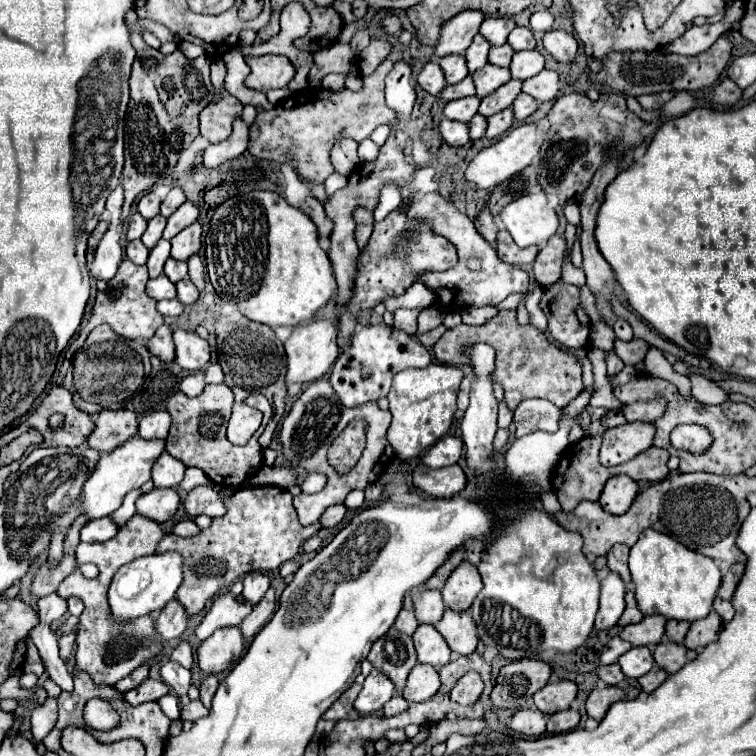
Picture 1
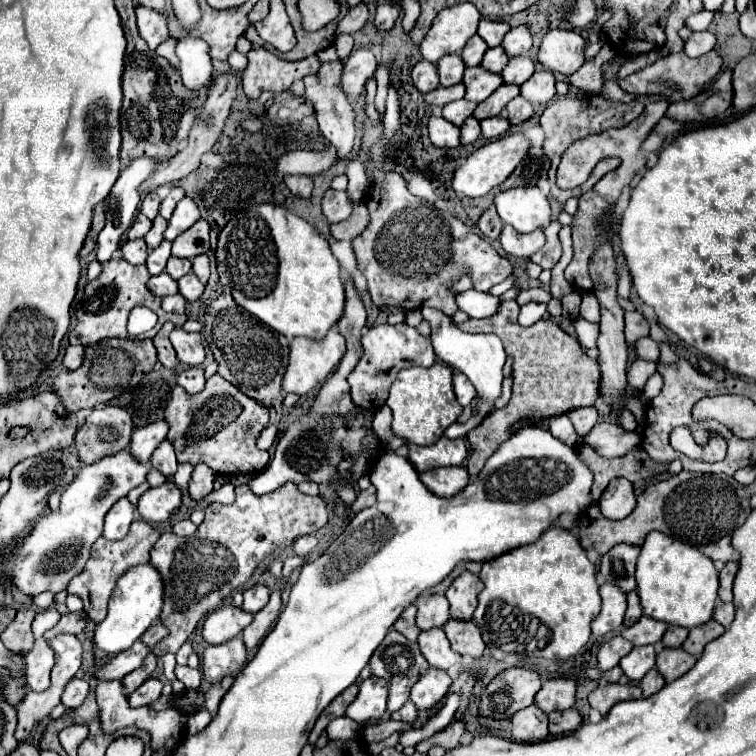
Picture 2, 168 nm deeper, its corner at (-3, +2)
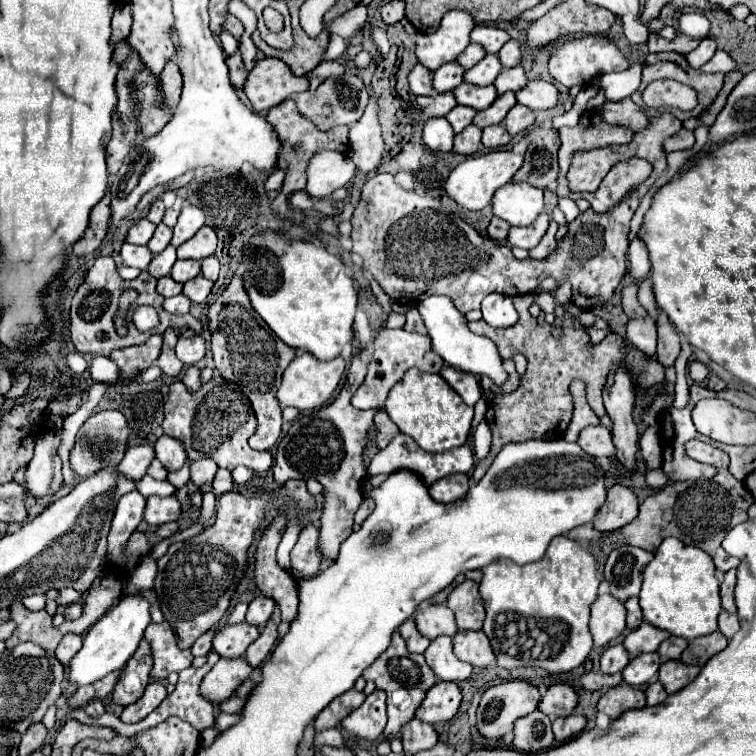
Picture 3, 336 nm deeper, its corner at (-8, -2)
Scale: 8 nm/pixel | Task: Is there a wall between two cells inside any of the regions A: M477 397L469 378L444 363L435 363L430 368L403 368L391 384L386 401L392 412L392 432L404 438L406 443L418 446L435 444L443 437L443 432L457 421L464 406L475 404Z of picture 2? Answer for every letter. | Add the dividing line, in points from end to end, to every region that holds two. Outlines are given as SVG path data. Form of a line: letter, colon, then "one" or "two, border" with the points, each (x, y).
A: two, border (454, 371), (451, 377), (452, 390), (456, 400), (463, 407)

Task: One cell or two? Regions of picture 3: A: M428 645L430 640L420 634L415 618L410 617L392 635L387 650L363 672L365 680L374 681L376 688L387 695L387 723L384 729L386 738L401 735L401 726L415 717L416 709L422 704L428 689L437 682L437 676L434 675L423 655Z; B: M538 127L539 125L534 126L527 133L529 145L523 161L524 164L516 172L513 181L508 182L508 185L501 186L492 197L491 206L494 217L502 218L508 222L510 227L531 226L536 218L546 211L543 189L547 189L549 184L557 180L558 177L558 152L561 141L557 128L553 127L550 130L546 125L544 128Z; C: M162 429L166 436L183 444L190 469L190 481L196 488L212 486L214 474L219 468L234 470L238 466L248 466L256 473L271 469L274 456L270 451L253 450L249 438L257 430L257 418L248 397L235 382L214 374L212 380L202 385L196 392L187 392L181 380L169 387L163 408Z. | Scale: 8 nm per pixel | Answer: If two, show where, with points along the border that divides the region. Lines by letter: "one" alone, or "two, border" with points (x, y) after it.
A: two, border (397, 630), (405, 645), (411, 651), (422, 654)
B: two, border (512, 181), (525, 181), (542, 189)
C: two, border (188, 462), (201, 457), (207, 457), (212, 458), (219, 467)

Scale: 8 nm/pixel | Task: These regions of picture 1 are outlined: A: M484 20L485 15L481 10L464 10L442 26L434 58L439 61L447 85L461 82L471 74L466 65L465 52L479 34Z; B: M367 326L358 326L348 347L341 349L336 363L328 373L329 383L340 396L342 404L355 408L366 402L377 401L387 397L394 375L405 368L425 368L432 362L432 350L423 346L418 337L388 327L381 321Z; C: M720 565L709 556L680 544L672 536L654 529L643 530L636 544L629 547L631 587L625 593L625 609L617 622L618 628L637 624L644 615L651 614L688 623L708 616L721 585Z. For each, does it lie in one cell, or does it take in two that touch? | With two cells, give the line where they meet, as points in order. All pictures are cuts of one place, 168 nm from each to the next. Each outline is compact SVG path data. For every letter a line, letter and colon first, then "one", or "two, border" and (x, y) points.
A: two, border (464, 55), (461, 53), (449, 53), (437, 58)
B: one
C: two, border (631, 586), (637, 606), (645, 614)

